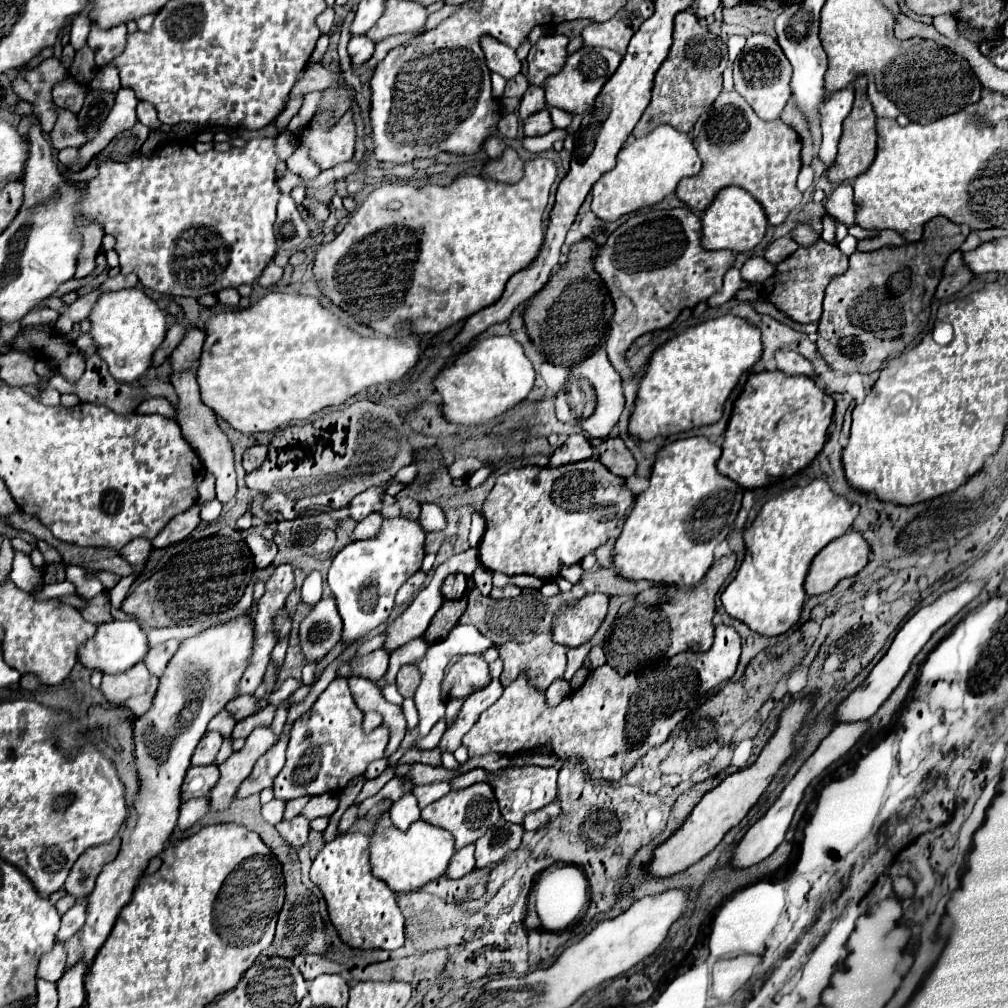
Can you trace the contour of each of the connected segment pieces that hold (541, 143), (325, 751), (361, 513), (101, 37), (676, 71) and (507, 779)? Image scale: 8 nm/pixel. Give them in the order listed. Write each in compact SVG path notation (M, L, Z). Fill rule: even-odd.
M554 129L550 131L548 135L542 135L542 137L524 137L522 139L522 147L530 153L540 153L540 151L546 151L546 149L552 149L552 143L556 139L562 139L566 137L568 131L560 131L560 129Z
M334 679L316 699L310 713L302 715L290 733L286 765L274 779L274 797L290 801L296 797L314 797L322 793L340 793L346 785L360 777L374 759L384 757L390 731L386 725L370 733L362 729L362 711L356 707L346 679Z
M386 485L380 487L380 489L376 489L376 487L368 489L368 491L360 493L360 495L356 495L354 501L350 503L350 517L354 517L356 521L362 521L364 517L368 517L370 511L372 511L372 507L382 503L384 489L386 489Z
M92 25L90 35L88 35L88 45L94 49L96 63L100 67L110 63L126 47L126 25L118 25L108 31L102 31L96 25Z
M682 11L674 19L674 43L662 67L656 73L652 87L652 101L636 123L632 135L644 137L658 125L672 125L682 133L690 133L702 113L710 109L722 91L722 73L728 67L728 47L712 35L706 25L690 11Z
M524 765L524 767L508 767L502 771L494 771L488 775L486 783L490 783L496 793L496 801L502 817L508 823L520 823L526 813L538 811L556 799L556 777L558 771L554 767Z

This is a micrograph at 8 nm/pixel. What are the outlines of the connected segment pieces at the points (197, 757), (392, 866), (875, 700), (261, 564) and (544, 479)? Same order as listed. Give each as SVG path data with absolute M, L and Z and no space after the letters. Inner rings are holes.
M212 731L212 733L206 733L196 751L194 751L194 757L192 757L192 765L210 765L214 763L216 759L216 753L220 751L220 745L222 745L222 735L218 731Z
M388 809L380 811L374 833L370 835L370 867L372 875L382 879L392 891L416 891L428 881L438 879L448 869L448 863L454 855L454 837L422 819L416 819L406 831L400 831L392 825Z
M966 581L962 585L958 585L956 589L944 593L940 599L936 599L932 605L922 607L912 619L906 621L906 625L898 631L898 635L894 637L888 653L878 661L878 665L870 671L870 675L862 681L862 685L858 685L844 701L838 703L836 711L834 711L834 723L840 725L842 721L864 721L868 717L872 717L878 707L890 697L890 693L898 687L898 683L902 681L902 677L906 675L912 659L918 655L918 651L926 645L926 641L932 637L932 633L942 627L946 621L950 621L968 601L972 601L980 589L984 587L984 581Z
M252 533L246 537L245 541L252 553L256 568L264 569L264 567L272 565L274 557L278 553L278 547L273 540L266 540L261 535Z
M588 459L588 461L580 461L580 463L570 463L570 465L562 465L558 469L552 469L552 467L522 467L522 469L510 469L508 473L500 475L496 479L496 485L494 489L490 491L488 499L484 501L482 505L482 511L480 515L486 519L486 533L480 541L480 547L478 547L478 553L480 553L480 563L490 569L490 571L500 571L508 577L514 577L514 575L536 575L540 579L548 579L550 573L558 573L560 571L560 565L574 565L574 563L580 563L580 559L588 553L592 553L596 547L604 545L608 541L608 531L614 529L618 523L622 523L628 515L628 511L632 509L634 505L634 495L626 489L624 485L624 479L616 477L614 473L610 473L598 459Z

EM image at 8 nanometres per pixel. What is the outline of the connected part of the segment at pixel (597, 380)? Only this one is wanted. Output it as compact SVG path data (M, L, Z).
M604 347L596 349L592 357L580 361L570 369L570 377L564 383L564 391L556 399L556 417L564 423L576 423L592 437L608 437L612 427L618 423L618 417L624 409L624 391L620 383L620 373L612 367L606 357Z

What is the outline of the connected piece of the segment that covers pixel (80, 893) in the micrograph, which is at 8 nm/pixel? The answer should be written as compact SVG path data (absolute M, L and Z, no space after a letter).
M118 835L106 845L90 847L86 853L80 855L76 865L72 867L68 881L64 883L64 891L76 899L88 897L88 893L92 893L92 887L96 885L96 877L100 875L104 865L108 865L116 859L118 851L120 851Z

